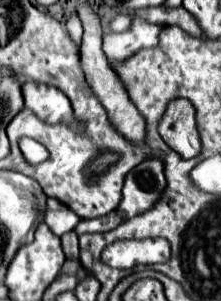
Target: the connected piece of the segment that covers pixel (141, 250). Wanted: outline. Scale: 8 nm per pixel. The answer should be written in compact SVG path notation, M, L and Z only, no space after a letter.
M147 238L147 240L121 240L107 246L101 254L101 262L109 268L127 270L133 266L157 264L165 262L171 254L169 242L163 238Z

